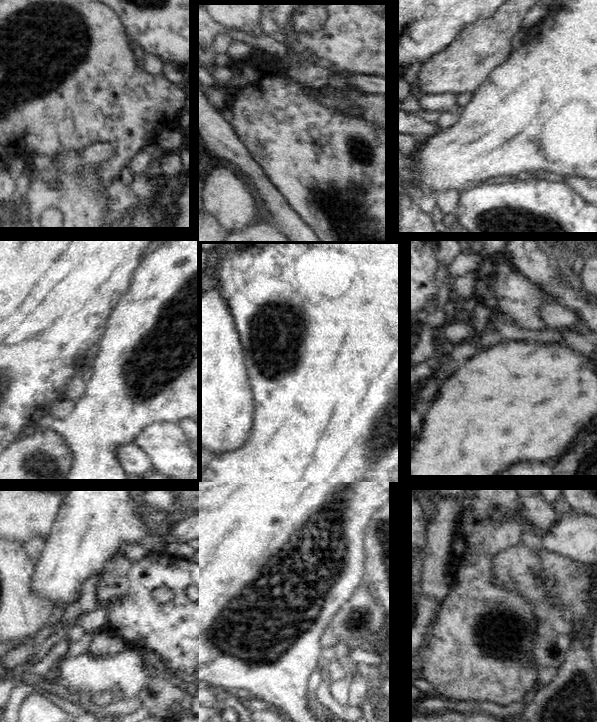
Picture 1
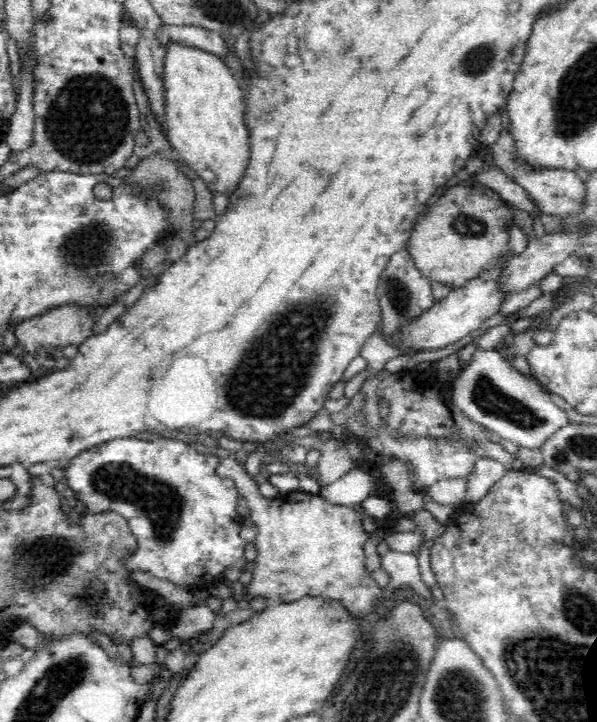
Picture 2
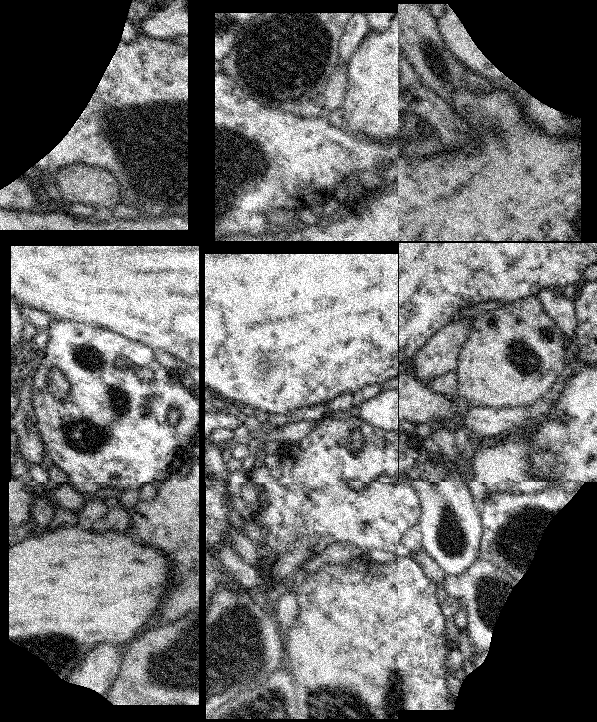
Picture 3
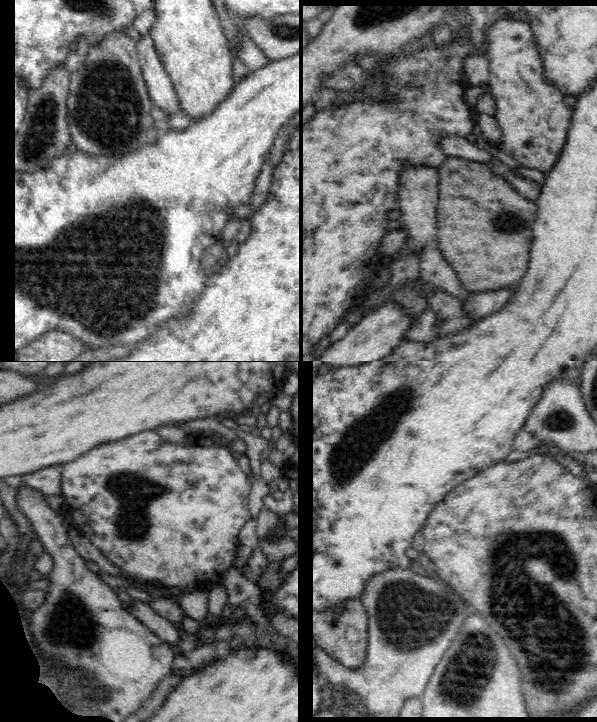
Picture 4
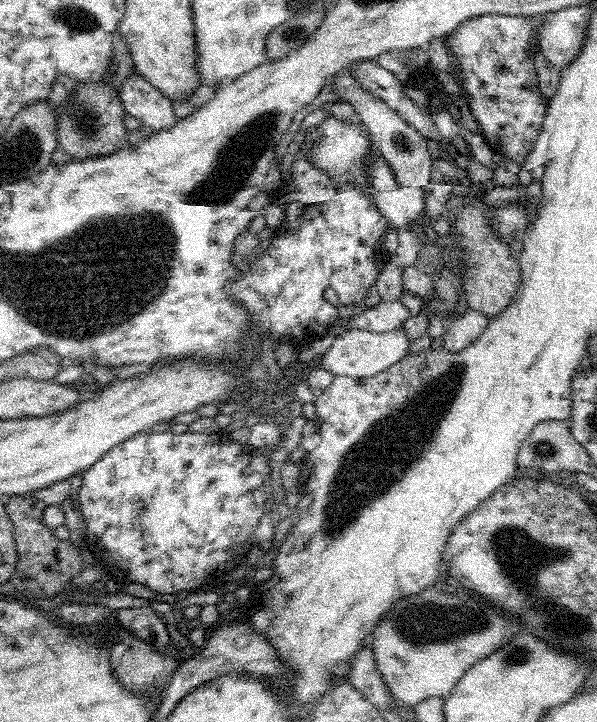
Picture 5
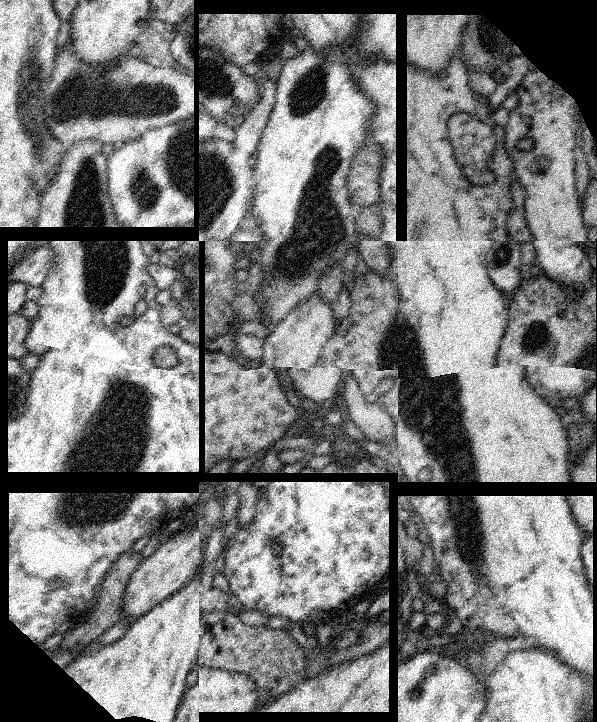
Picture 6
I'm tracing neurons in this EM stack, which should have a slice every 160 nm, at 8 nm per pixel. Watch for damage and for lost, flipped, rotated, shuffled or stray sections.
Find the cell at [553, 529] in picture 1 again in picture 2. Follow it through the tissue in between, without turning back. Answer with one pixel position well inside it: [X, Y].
[207, 40]

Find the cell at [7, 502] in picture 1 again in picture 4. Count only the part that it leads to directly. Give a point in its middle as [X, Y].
[487, 217]

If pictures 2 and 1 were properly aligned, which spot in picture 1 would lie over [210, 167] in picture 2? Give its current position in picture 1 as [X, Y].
[214, 405]

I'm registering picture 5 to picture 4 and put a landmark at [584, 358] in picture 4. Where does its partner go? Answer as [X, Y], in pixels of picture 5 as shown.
[568, 376]

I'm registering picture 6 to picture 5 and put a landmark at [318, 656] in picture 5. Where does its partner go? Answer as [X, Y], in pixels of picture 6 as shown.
[542, 569]

